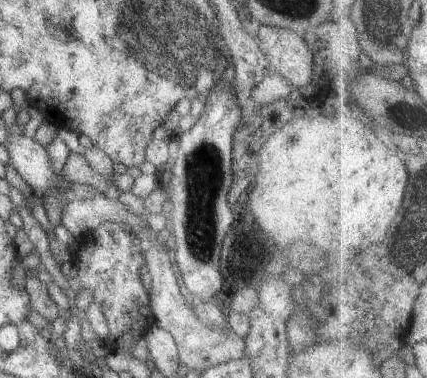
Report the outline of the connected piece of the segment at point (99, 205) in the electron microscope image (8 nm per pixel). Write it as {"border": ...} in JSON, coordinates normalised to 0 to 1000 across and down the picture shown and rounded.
{"border":[[[239,513],[215,526],[173,524],[150,545],[143,571],[148,598],[173,627],[227,603],[237,587],[297,587],[302,598],[326,603],[347,598],[344,585],[307,566],[297,550],[274,529],[255,529]]]}

